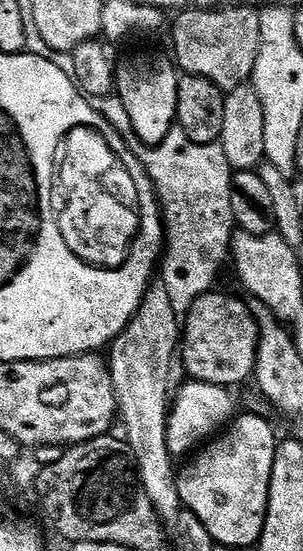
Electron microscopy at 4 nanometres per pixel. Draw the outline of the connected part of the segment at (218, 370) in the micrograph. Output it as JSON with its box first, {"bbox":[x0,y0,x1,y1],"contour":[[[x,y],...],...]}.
{"bbox":[181,290,259,388],"contour":[[[219,290],[206,292],[193,306],[181,324],[181,360],[183,368],[191,380],[199,380],[203,384],[219,384],[223,388],[231,388],[235,384],[243,384],[255,375],[255,359],[259,345],[259,327],[250,307],[246,308],[235,296],[222,296]]]}

